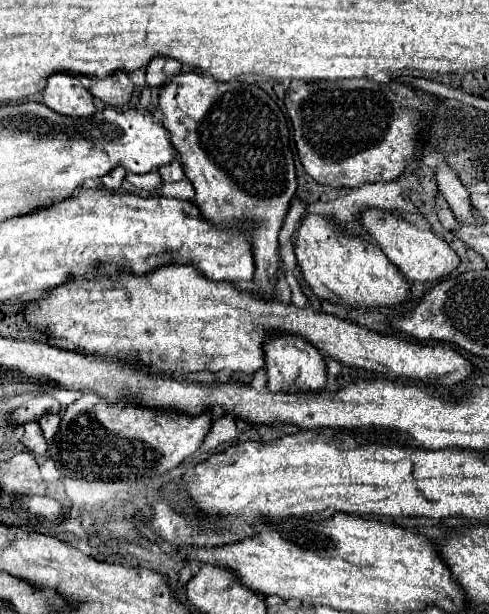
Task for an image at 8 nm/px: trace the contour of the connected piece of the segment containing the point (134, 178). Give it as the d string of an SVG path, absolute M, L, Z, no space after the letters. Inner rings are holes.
M151 170L151 172L141 174L141 176L127 174L127 182L133 184L135 188L139 188L139 190L145 190L145 192L151 192L151 194L155 194L161 188L161 184L163 184L163 180L161 180L157 170Z

